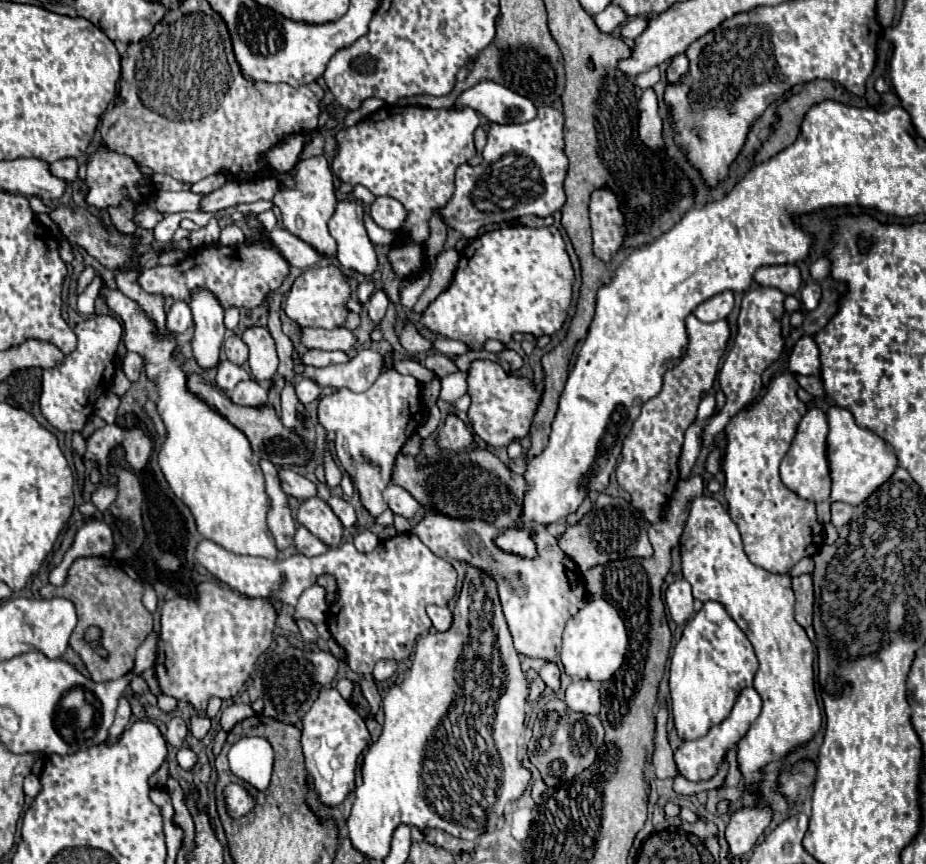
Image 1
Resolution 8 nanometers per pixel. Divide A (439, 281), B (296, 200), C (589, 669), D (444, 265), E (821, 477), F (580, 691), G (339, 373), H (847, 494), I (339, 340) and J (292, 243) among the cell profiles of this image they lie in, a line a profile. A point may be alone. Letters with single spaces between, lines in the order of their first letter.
A D
B
C
E
F
G
H
I
J

